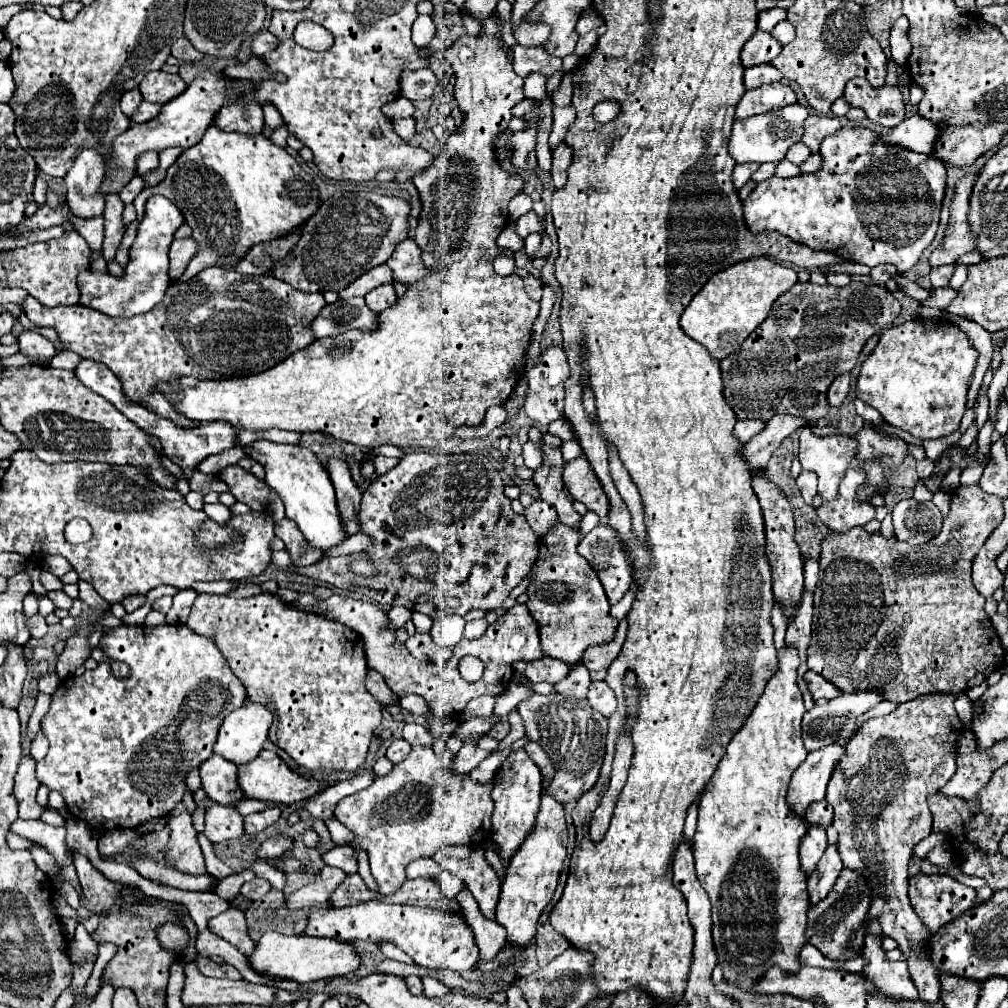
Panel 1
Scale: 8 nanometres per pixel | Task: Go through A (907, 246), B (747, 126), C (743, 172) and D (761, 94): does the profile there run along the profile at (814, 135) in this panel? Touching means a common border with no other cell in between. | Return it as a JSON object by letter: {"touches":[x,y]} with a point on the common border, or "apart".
{"A":{"touches":[826,138]},"B":{"touches":[803,127]},"C":"apart","D":"apart"}

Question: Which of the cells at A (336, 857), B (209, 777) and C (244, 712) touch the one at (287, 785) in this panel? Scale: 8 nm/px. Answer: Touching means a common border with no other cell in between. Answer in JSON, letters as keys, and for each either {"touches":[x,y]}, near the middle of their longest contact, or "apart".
{"A":"apart","B":{"touches":[239,783]},"C":{"touches":[252,760]}}

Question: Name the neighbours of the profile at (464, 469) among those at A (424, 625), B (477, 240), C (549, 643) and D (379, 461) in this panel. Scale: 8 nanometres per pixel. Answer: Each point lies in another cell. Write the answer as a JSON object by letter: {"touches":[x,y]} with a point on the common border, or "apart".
{"A":{"touches":[424,614]},"B":{"touches":[423,449]},"C":{"touches":[537,556]},"D":{"touches":[388,470]}}

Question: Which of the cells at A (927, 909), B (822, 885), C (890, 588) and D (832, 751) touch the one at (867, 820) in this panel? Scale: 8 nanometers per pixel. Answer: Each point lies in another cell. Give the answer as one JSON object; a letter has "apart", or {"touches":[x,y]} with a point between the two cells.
{"A":{"touches":[920,919]},"B":{"touches":[840,856]},"C":{"touches":[925,695]},"D":{"touches":[833,771]}}

